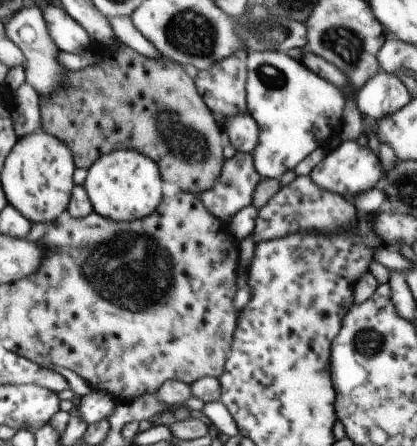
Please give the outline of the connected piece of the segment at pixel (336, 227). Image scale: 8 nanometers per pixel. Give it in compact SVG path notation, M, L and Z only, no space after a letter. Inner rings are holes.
M301 176L296 177L288 186L282 186L280 191L257 211L252 236L256 243L278 240L301 232L334 236L350 230L357 224L357 209L352 200L348 201L339 194L321 189L309 176Z

